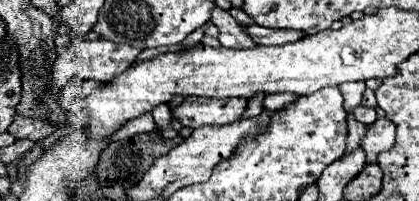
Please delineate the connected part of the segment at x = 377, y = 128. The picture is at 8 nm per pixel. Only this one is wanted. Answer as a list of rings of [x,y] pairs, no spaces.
[[[381,117],[375,123],[367,125],[365,135],[361,137],[361,147],[367,153],[367,163],[375,163],[377,155],[385,149],[391,149],[391,145],[395,143],[395,125]]]

